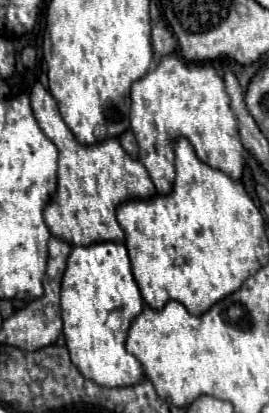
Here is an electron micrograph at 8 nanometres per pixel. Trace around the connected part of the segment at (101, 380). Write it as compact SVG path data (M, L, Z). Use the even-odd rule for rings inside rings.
M94 243L88 247L72 247L68 257L68 265L62 277L62 321L64 321L64 337L72 363L80 369L80 373L98 385L104 387L132 387L144 379L144 369L140 361L126 351L126 335L132 321L142 313L144 301L138 291L138 285L132 277L132 267L128 259L128 251L122 243Z

